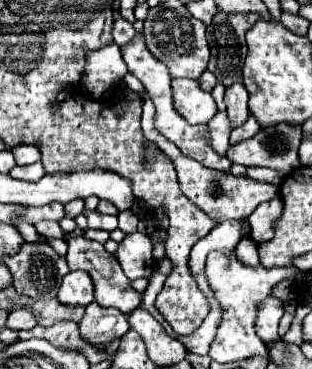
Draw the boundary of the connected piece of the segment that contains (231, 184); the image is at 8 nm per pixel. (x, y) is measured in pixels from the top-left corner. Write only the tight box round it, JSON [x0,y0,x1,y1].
[125,73,279,223]

